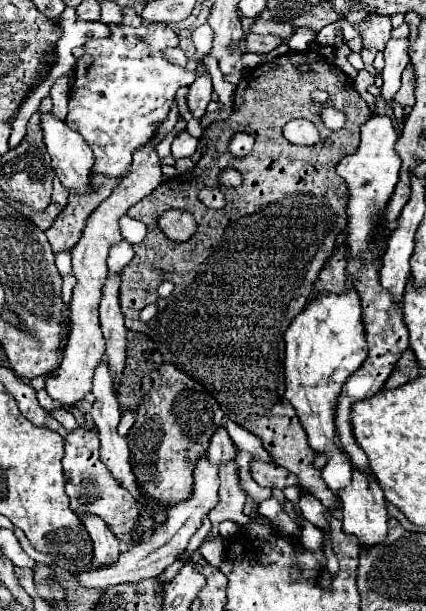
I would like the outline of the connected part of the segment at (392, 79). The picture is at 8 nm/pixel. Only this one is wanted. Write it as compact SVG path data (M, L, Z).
M390 39L386 43L386 49L384 49L384 69L380 73L382 77L382 97L384 101L392 107L394 111L394 119L398 121L400 129L406 121L406 113L404 113L404 107L394 103L394 93L400 89L400 77L402 77L402 71L408 67L410 63L410 57L406 55L406 49L408 49L408 39Z

